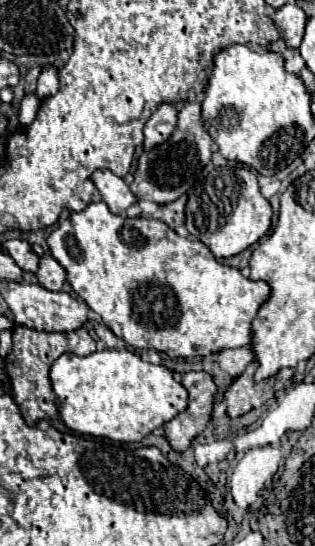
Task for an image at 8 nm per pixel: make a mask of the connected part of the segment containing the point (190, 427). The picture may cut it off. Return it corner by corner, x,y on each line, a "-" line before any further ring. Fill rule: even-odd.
204,370
186,372
182,376
182,384
190,392
188,408
164,426
166,438
176,452
186,450
190,446
190,442
204,432
206,424
210,422
214,398
218,392
212,374
208,374

